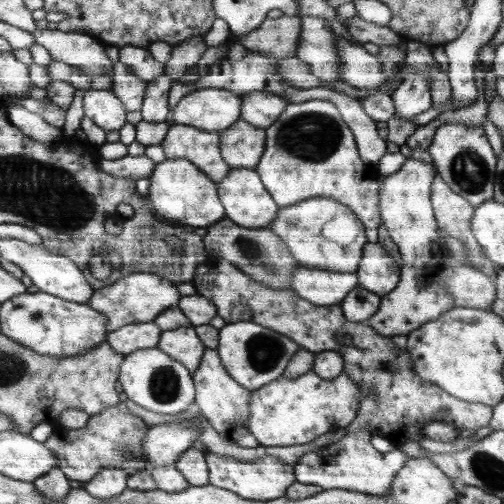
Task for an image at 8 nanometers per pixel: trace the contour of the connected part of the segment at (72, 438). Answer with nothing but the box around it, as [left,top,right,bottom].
[43,402,150,484]

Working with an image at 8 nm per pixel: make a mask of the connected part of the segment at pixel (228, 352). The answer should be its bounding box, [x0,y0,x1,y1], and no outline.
[217,321,300,391]

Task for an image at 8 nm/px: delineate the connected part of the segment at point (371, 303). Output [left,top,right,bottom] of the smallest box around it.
[339,286,382,323]

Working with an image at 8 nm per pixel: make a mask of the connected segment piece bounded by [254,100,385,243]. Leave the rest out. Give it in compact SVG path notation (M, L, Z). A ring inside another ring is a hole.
M307 100L288 104L288 108L266 129L266 133L266 148L258 166L254 169L262 177L267 191L271 193L280 208L290 207L291 204L300 203L304 199L330 197L339 200L360 217L366 229L367 241L376 243L380 239L380 226L384 224L383 213L379 209L383 188L380 176L385 178L384 172L380 172L376 164L368 164L362 159L354 132L343 120L334 101Z

